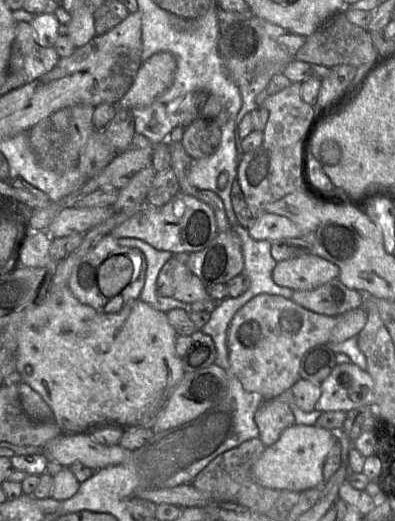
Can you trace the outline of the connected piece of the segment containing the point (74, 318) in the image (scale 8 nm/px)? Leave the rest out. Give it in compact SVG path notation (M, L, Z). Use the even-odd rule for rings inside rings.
M51 286L49 288L48 296L45 298L44 302L39 304L38 306L34 308L30 308L30 310L27 312L25 317L22 320L22 323L20 325L20 328L18 330L17 334L17 343L18 348L16 351L16 371L18 371L21 375L21 379L23 382L27 383L29 386L31 386L36 392L40 394L40 396L43 398L43 400L49 405L51 410L53 411L53 420L56 422L56 424L62 429L63 433L88 433L90 434L91 431L98 429L99 427L120 427L123 430L127 430L129 428L153 428L154 423L162 411L169 395L174 390L174 388L178 385L178 383L181 381L181 379L184 376L184 370L182 366L182 358L176 353L175 350L175 341L176 341L177 333L175 332L174 328L170 325L168 321L167 314L164 312L161 312L159 310L154 309L149 304L141 301L140 299L134 300L132 302L128 302L125 306L123 306L119 311L113 312L113 313L101 313L92 308L89 305L85 305L81 303L71 292L69 287L65 287L60 291L51 292Z

